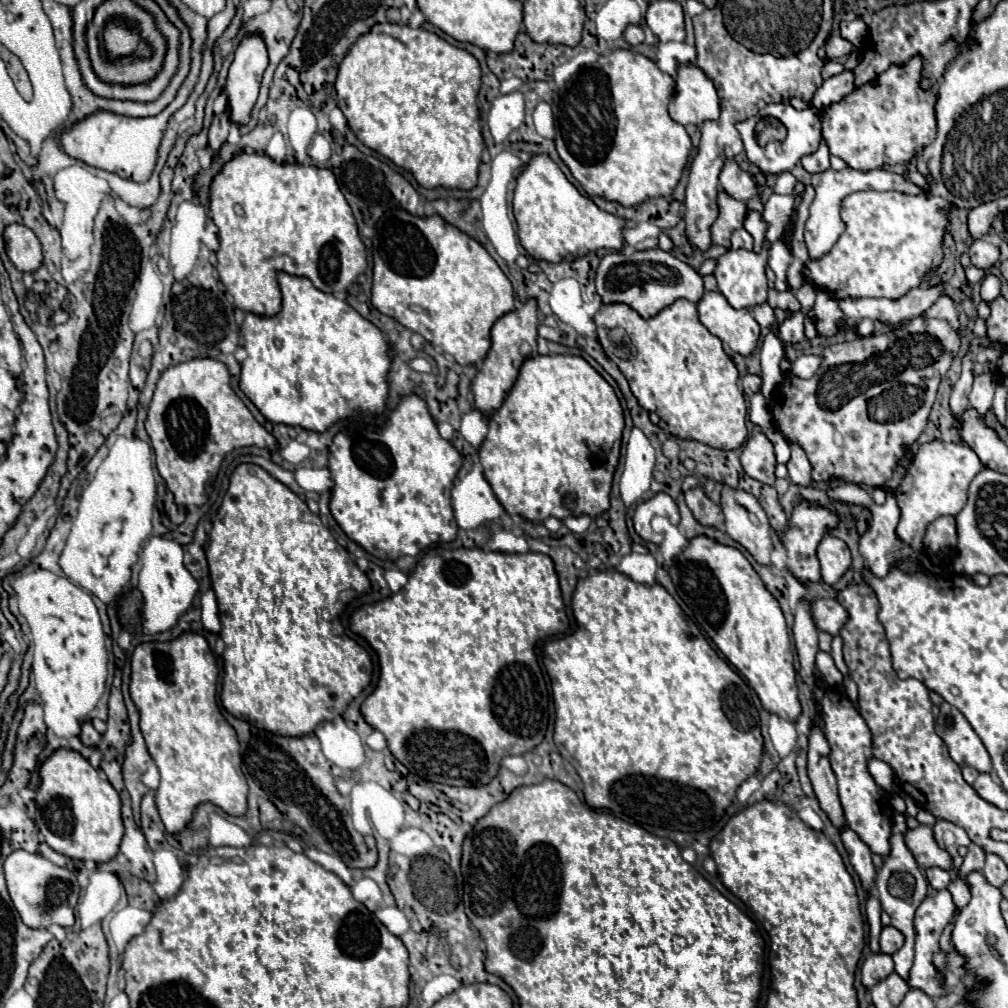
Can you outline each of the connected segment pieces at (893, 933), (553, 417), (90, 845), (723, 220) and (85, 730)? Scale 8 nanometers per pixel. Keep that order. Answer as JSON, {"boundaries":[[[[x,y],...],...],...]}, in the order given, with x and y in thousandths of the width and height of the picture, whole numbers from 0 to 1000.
{"boundaries":[[[[885,919],[875,921],[875,927],[873,927],[873,944],[887,946],[891,940],[895,940],[895,937],[897,937],[895,925],[891,925],[891,923],[885,921]]],[[[534,351],[518,359],[510,383],[498,403],[488,409],[482,437],[474,444],[474,454],[480,474],[506,512],[514,510],[522,516],[536,518],[544,512],[560,516],[565,510],[583,510],[589,514],[605,504],[603,492],[615,454],[617,427],[617,403],[609,385],[579,355],[567,351]]],[[[58,742],[44,754],[40,760],[36,800],[40,804],[36,819],[44,829],[44,835],[56,845],[75,853],[91,853],[95,857],[115,849],[123,827],[119,790],[79,746]]],[[[716,187],[712,188],[712,206],[714,206],[714,212],[704,226],[706,240],[718,246],[724,246],[724,234],[730,226],[738,222],[742,206],[740,206],[740,200],[722,194]]],[[[83,716],[81,718],[81,726],[79,726],[79,734],[85,740],[95,740],[99,734],[99,728],[95,726],[95,722],[91,720],[91,716]]]]}

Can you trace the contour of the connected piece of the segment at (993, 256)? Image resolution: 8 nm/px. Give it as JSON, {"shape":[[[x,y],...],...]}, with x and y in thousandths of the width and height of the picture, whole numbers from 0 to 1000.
{"shape":[[[974,236],[964,240],[960,252],[962,252],[964,262],[966,262],[968,266],[974,266],[974,268],[980,268],[982,264],[986,264],[986,262],[990,260],[990,256],[992,256],[990,244],[986,244],[986,242],[982,242],[982,240],[974,238]]]}

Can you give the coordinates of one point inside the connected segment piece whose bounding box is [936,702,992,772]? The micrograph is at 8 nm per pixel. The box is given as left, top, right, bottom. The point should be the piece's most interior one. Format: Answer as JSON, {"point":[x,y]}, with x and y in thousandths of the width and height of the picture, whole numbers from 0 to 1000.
{"point":[958,743]}

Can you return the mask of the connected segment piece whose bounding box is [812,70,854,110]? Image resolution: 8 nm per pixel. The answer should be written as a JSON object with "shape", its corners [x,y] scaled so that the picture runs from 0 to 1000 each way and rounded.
{"shape":[[[835,71],[831,75],[825,75],[821,79],[817,79],[817,83],[808,91],[806,97],[806,105],[812,109],[821,107],[821,103],[827,103],[829,99],[835,99],[837,95],[841,95],[847,89],[847,75],[845,71]]]}

